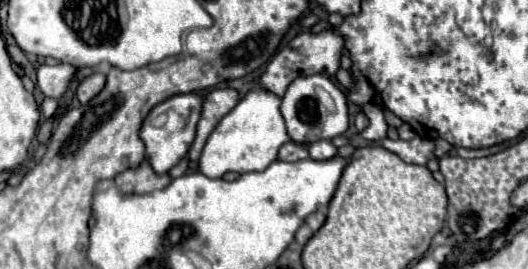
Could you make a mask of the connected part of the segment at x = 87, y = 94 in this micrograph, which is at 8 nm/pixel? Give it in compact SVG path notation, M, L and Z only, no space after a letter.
M94 71L92 75L84 77L84 79L80 81L78 89L76 89L76 97L78 97L78 101L80 101L82 105L86 105L90 99L94 99L94 97L102 91L104 83L106 83L106 75L100 73L100 71Z

